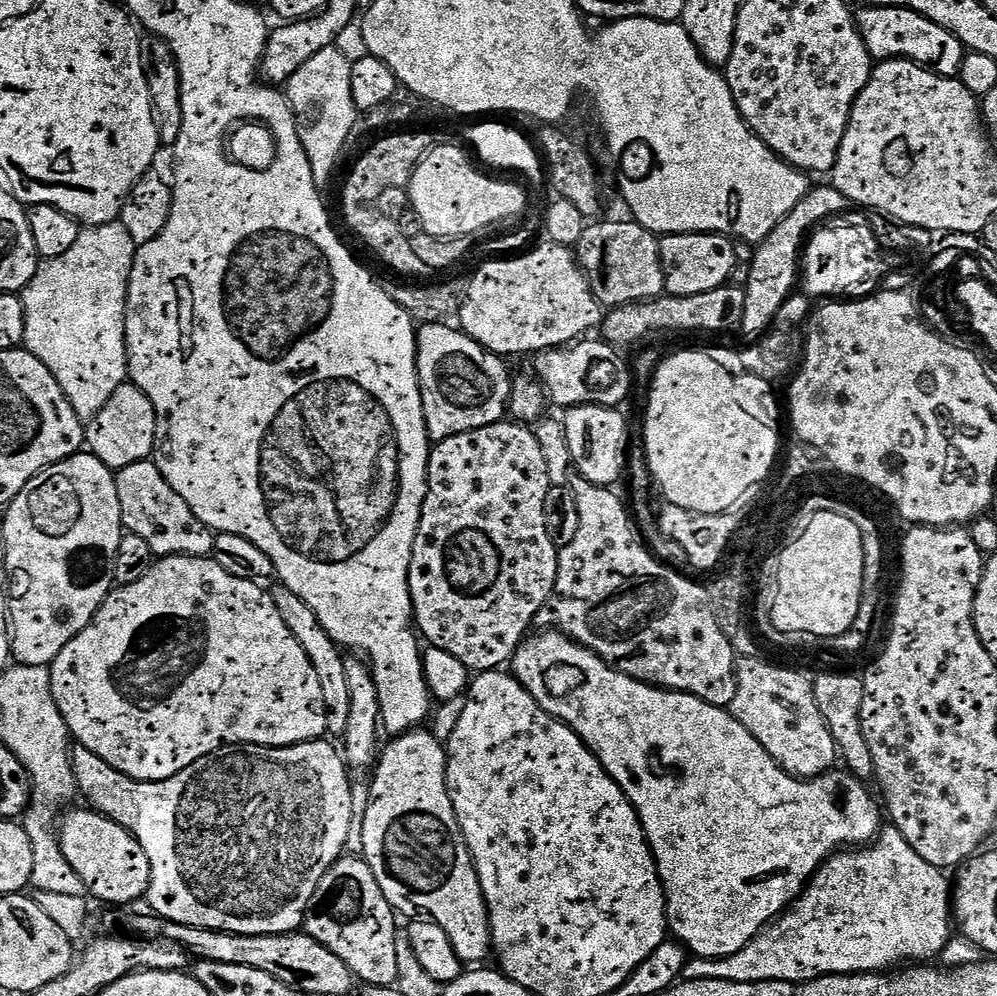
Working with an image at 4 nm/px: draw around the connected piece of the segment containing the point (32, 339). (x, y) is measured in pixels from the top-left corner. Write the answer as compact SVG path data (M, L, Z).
M119 222L85 227L78 234L78 242L53 260L37 263L36 273L22 293L26 310L26 334L23 347L28 349L62 386L62 394L74 406L78 418L85 422L98 418L102 406L118 386L129 379L128 347L124 337L124 315L128 297L128 279L132 264L136 261L137 245L130 238L126 226Z

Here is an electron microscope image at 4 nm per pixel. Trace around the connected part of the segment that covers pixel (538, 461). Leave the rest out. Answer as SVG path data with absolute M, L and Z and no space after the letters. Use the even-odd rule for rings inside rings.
M520 422L491 424L482 426L478 430L454 434L450 438L439 441L428 453L428 489L422 506L418 534L414 538L414 550L408 571L412 615L419 635L425 641L428 639L427 643L431 647L452 654L472 674L494 672L503 669L511 661L513 654L520 649L520 645L529 635L528 627L533 627L542 606L552 597L558 578L560 554L554 542L550 542L550 534L546 534L546 494L554 487L554 480L548 477L548 456L544 453L539 438L532 431L531 427Z

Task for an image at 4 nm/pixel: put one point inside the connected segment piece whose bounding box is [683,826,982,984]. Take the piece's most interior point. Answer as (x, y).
(867, 909)

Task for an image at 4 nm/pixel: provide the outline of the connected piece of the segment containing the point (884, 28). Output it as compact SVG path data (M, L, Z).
M865 8L855 13L856 28L866 42L866 50L873 61L912 60L916 64L937 72L939 76L959 77L960 67L966 55L966 49L954 34L942 30L934 22L922 18L914 10L905 8Z

